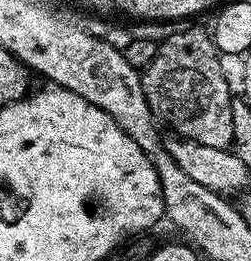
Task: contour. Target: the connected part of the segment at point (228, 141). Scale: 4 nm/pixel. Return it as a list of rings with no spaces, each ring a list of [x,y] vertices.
[[[201,28],[173,32],[158,43],[155,62],[144,69],[142,88],[158,121],[166,120],[176,135],[203,142],[203,146],[229,148],[233,142],[233,101],[229,80],[221,69],[223,57],[213,37]]]

